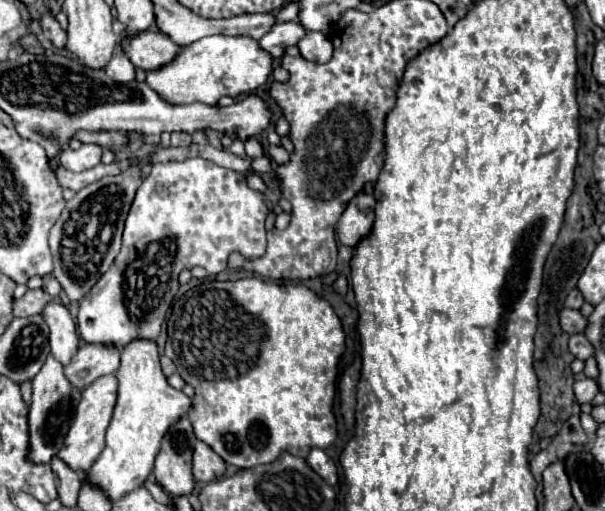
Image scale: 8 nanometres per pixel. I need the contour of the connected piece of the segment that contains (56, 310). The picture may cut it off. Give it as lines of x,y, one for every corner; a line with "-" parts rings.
48,304
42,310
42,314
50,326
52,356
58,362
68,364
70,358
76,354
78,344
80,344
80,336
76,332
76,324
74,324
70,312
62,304

